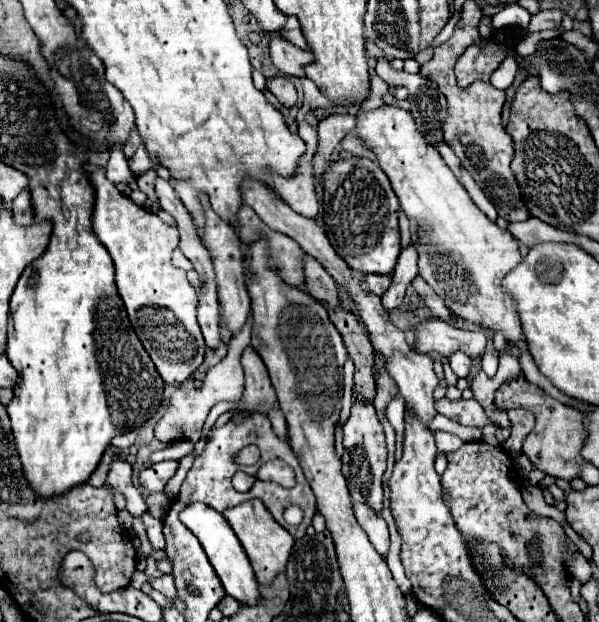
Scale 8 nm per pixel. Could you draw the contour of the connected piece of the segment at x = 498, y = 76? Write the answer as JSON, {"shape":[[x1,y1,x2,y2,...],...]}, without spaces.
{"shape":[[508,55,508,57,502,61,502,65,492,73,490,83,497,89,506,91,506,89,512,85,512,81,514,81,514,77,516,77,516,71,518,71,518,65,516,65,514,57]]}

